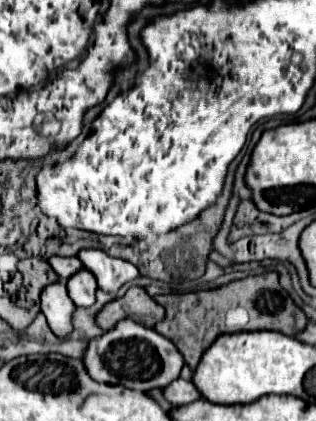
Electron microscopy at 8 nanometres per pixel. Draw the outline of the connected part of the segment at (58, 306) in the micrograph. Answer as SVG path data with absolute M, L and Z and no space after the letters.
M62 280L48 284L42 290L42 298L40 298L40 308L42 314L48 320L48 326L54 330L56 336L64 338L68 332L72 332L72 312L74 312L74 302L68 296L66 284Z

